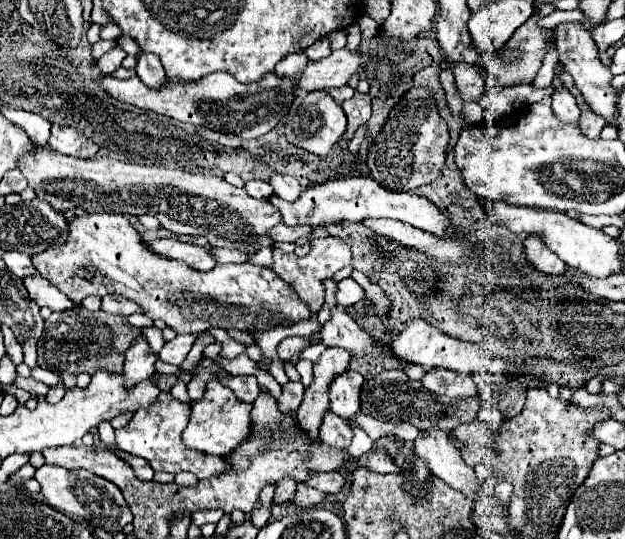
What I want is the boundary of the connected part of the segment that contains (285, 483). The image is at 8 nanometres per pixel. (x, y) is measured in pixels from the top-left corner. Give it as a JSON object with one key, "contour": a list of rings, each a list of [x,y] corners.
{"contour":[[[288,476],[282,477],[280,481],[276,481],[276,491],[274,491],[274,505],[282,505],[282,503],[290,503],[294,499],[296,493],[297,481]]]}

